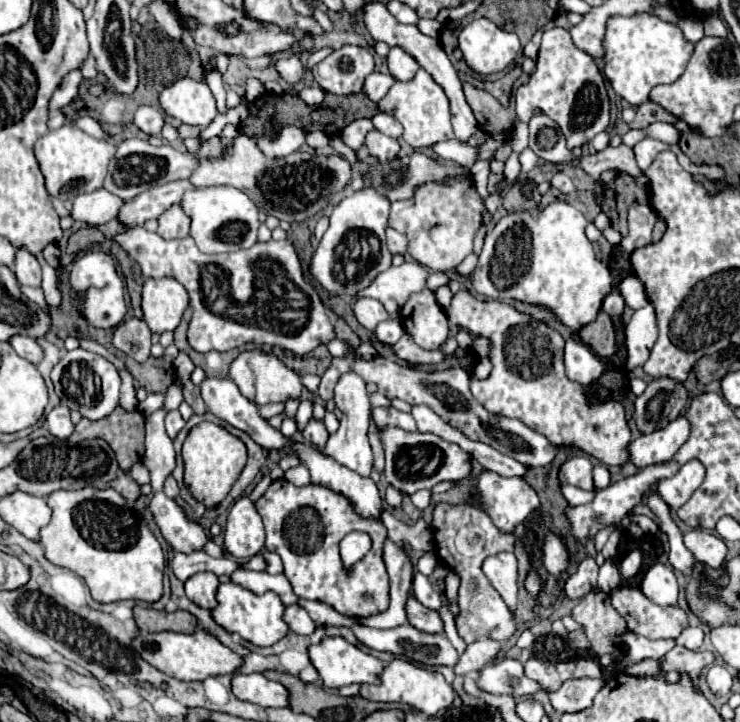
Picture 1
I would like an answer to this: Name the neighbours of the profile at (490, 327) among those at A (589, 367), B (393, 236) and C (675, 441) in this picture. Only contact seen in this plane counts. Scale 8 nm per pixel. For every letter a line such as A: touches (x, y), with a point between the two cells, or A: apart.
A: touches (565, 371)
B: apart
C: touches (626, 451)

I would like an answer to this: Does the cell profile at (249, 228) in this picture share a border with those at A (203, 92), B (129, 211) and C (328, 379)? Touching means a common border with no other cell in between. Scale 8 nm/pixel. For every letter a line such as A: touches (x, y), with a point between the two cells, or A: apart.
A: apart
B: touches (184, 193)
C: apart

